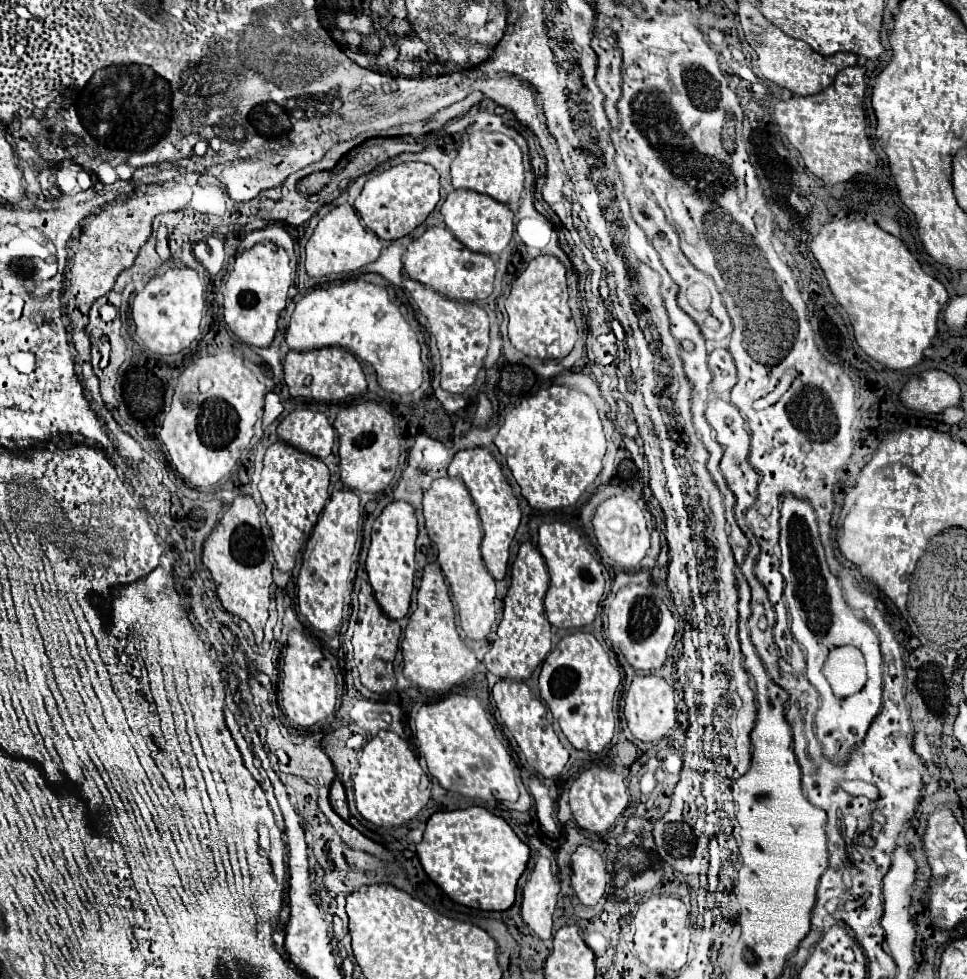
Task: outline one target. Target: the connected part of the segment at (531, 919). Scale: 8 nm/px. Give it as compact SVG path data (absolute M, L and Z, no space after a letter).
M539 858L523 886L521 918L543 942L553 938L553 910L557 904L557 894L559 882L551 872L549 858Z

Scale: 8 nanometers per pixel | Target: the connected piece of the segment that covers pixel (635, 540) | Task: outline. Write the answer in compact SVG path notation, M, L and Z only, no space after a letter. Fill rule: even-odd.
M611 496L607 498L593 516L593 530L599 546L607 552L607 556L617 562L623 570L633 570L645 558L649 550L649 530L643 516L643 510L629 496Z

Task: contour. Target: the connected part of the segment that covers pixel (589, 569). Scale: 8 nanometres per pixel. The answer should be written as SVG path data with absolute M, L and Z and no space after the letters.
M553 522L541 524L539 528L539 552L543 554L549 572L549 590L545 596L547 618L557 628L579 628L595 620L599 602L605 592L603 566L597 556L593 556L583 544L581 536L567 524Z

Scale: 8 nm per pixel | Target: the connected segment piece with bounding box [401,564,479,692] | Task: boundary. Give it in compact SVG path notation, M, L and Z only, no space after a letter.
M427 564L423 570L423 580L417 592L417 610L409 616L405 628L405 638L401 642L403 652L403 676L411 680L421 690L447 692L457 682L461 682L479 664L473 650L457 634L455 612L449 598L449 588L445 584L439 564Z

